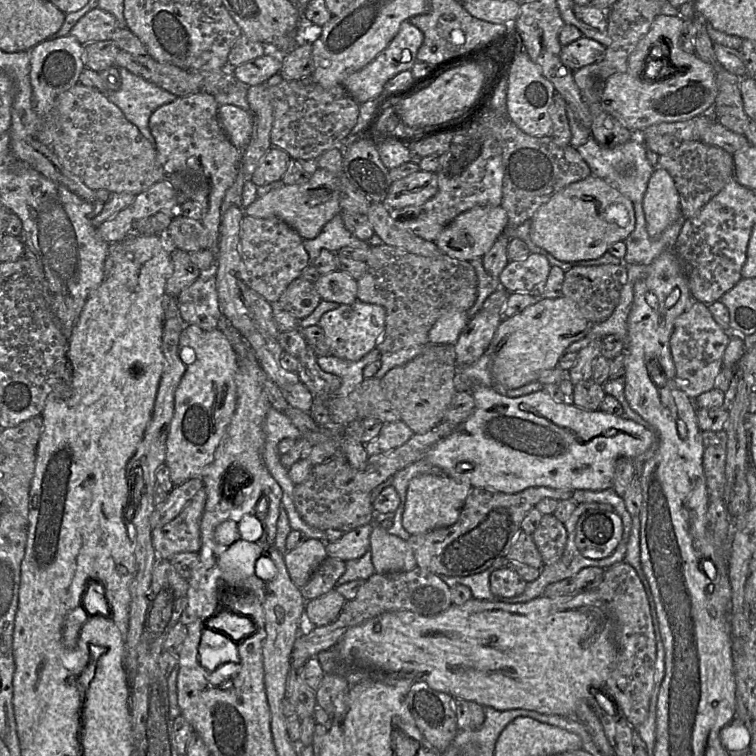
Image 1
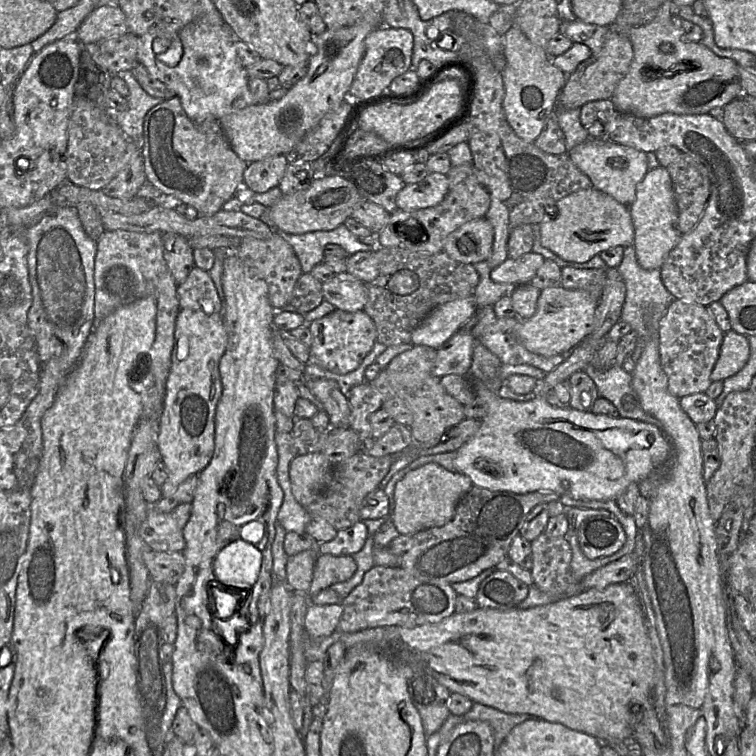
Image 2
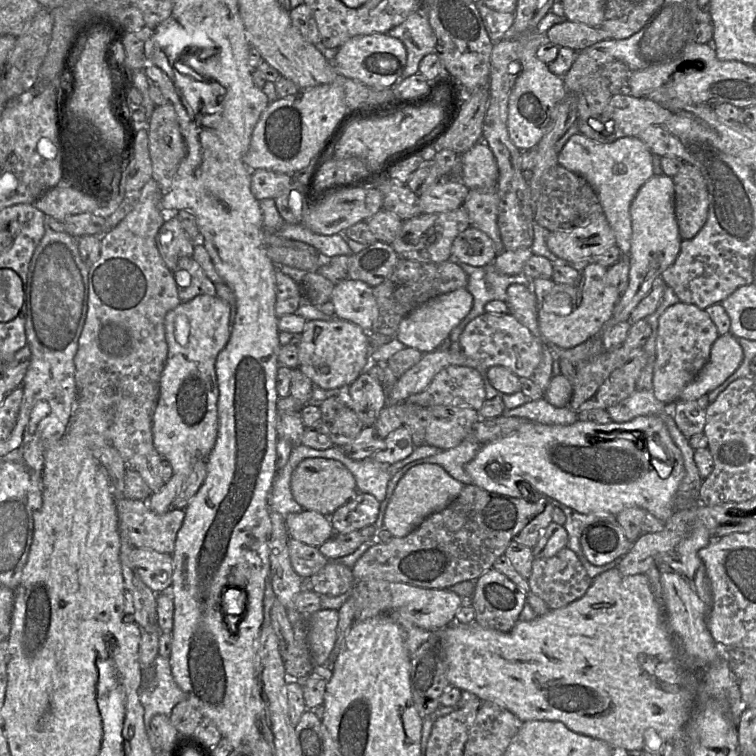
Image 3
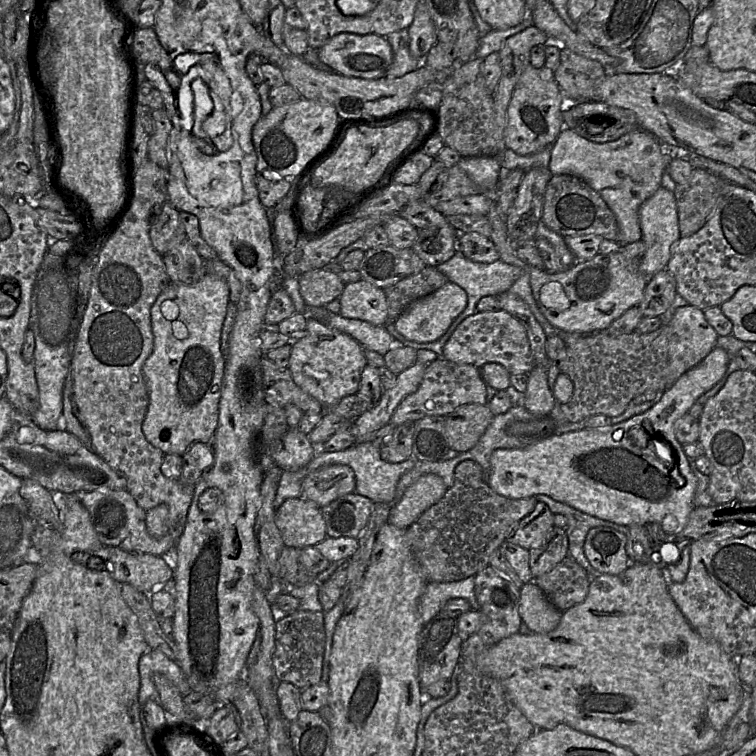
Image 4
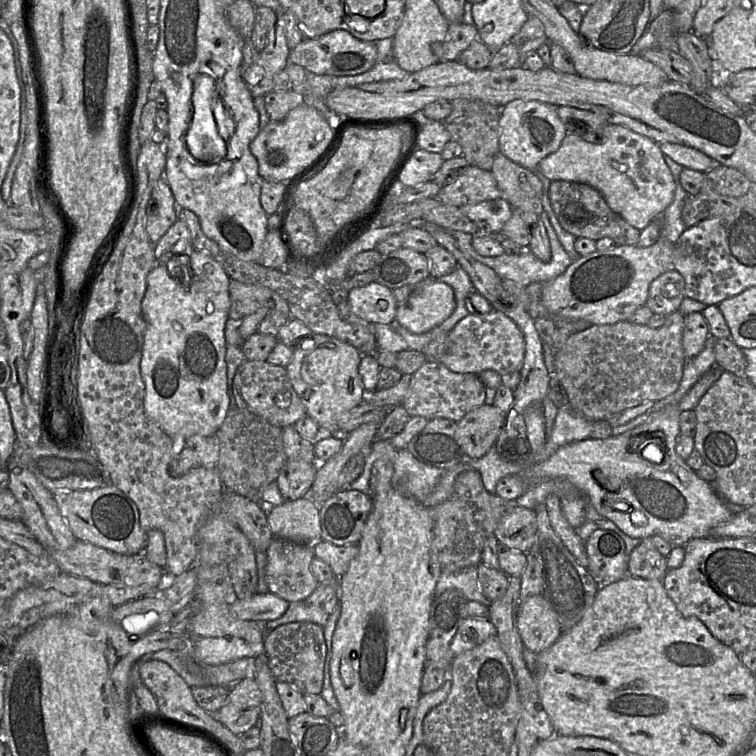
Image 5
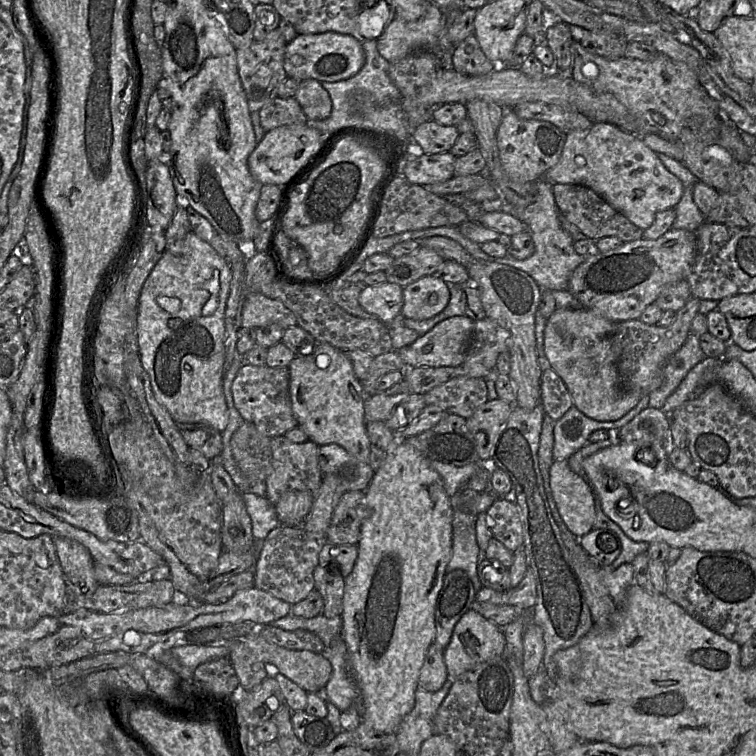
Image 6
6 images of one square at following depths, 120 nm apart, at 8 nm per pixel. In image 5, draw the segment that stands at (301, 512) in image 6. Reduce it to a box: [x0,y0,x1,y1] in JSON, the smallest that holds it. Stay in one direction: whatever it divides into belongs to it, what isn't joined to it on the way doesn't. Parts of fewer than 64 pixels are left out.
[275,459,318,500]

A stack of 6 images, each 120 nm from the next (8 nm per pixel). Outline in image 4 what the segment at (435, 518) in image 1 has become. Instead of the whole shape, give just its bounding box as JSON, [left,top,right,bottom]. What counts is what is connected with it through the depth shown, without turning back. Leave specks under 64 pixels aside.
[388,474,447,529]

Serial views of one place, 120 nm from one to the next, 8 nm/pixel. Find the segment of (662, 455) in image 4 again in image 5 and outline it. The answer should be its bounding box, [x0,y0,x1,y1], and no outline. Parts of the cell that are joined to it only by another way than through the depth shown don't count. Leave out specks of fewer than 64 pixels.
[495,405,734,547]

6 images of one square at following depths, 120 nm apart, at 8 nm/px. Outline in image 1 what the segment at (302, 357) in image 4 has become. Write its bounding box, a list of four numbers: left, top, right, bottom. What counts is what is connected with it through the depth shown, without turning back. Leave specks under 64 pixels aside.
[317,300,385,361]

